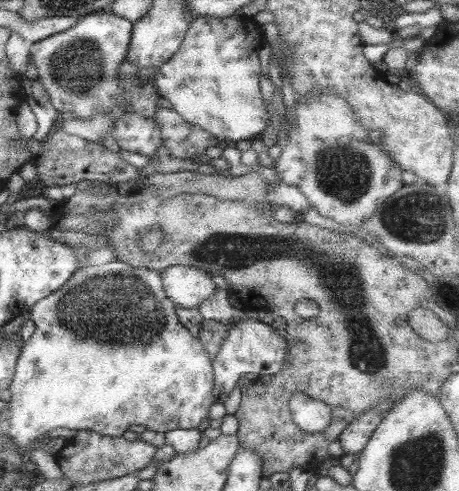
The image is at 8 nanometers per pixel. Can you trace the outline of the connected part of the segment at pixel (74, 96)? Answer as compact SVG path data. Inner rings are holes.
M93 12L77 18L71 28L29 45L28 56L35 65L39 86L59 114L73 112L74 118L87 119L97 113L110 112L113 105L123 103L124 112L152 118L159 96L151 82L138 86L134 78L125 78L117 71L125 61L131 27L131 22L119 16Z

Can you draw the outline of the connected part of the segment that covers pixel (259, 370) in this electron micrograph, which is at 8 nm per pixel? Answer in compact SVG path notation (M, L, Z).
M251 317L241 318L237 323L231 321L230 328L226 331L211 364L213 375L211 391L215 397L213 402L223 403L241 376L258 378L284 370L285 354L287 354L287 341L279 336L270 324Z

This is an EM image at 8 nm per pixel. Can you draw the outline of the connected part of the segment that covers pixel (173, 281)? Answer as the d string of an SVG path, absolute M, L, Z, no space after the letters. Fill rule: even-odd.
M173 265L160 272L160 282L165 297L175 307L197 309L217 290L210 275L192 266Z

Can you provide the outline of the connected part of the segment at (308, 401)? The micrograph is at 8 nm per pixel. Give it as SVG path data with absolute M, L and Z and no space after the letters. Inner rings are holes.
M300 392L289 397L288 408L294 426L307 434L318 436L331 421L330 408L324 402Z

